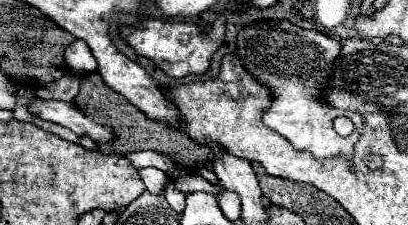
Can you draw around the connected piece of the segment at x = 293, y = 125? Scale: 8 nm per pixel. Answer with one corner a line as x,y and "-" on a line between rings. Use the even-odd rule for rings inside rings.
261,21
253,23
239,31
237,37
237,57
245,65
245,69
261,79
273,91
273,105
263,115
263,123
283,135
293,147
301,151
311,151
317,159
345,155
353,157
353,145
357,143
363,119
355,111
341,111
335,107
327,107
319,97
329,81
329,71
333,67
333,59
337,59
341,51
341,41
327,37
319,31
305,31
289,21
-
345,115
353,121
355,131
349,137
341,137
333,129
333,119

